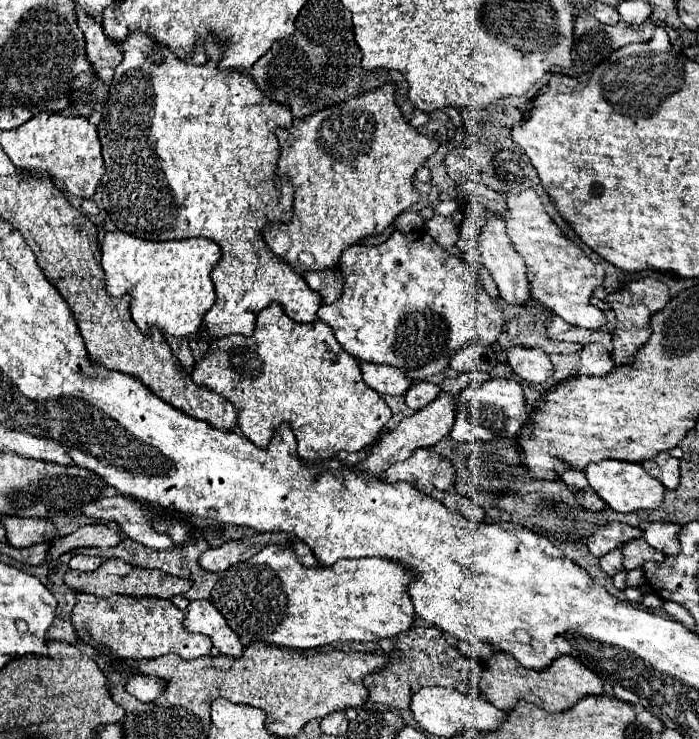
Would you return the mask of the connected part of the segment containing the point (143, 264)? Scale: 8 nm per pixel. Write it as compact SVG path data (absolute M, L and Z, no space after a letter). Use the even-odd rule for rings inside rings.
M123 231L105 233L101 243L101 265L105 271L105 289L113 297L131 295L131 319L141 333L151 327L163 335L189 337L201 327L203 315L215 303L211 269L221 259L219 245L209 239L181 241L145 241Z

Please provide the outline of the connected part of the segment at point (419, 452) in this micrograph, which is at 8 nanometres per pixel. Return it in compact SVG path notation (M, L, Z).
M415 449L415 453L391 465L385 473L385 481L397 483L407 481L421 493L431 495L435 489L449 489L455 483L455 469L449 459L441 457L431 449Z

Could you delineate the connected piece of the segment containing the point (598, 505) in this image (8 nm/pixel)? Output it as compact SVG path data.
M593 491L577 493L575 497L577 497L579 505L581 505L583 509L587 509L587 511L603 511L603 509L607 507L607 503L605 503L597 493L593 493Z

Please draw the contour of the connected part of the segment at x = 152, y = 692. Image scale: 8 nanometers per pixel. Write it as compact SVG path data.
M133 675L129 677L129 681L125 681L125 687L131 695L135 695L139 701L143 703L149 703L153 701L161 689L163 689L163 683L157 679L157 677L147 677L147 675Z

